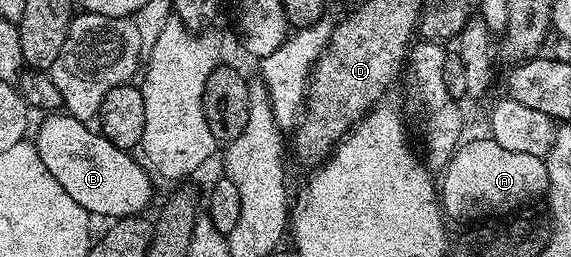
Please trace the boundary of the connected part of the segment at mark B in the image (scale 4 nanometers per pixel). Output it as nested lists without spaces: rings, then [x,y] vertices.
[[[58,112],[47,113],[43,118],[46,119],[39,124],[38,138],[36,137],[40,160],[44,160],[44,168],[48,168],[48,172],[56,176],[56,184],[60,184],[60,188],[64,188],[64,192],[68,192],[68,196],[72,196],[72,200],[80,204],[80,208],[84,208],[91,216],[99,214],[102,218],[110,218],[106,220],[138,216],[145,211],[142,209],[149,204],[150,197],[154,194],[154,186],[146,175],[147,167],[141,161],[138,163],[133,158],[133,153],[116,148],[100,132],[90,134],[91,127],[75,118]]]

